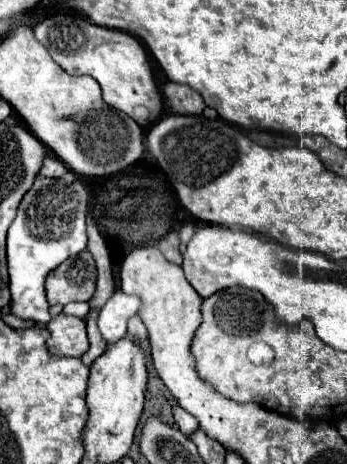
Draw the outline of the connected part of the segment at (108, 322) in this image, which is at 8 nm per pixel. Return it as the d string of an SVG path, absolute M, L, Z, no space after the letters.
M116 290L110 300L102 306L98 316L98 330L106 344L118 342L126 336L126 322L140 308L140 300L136 296L128 296L122 290Z

